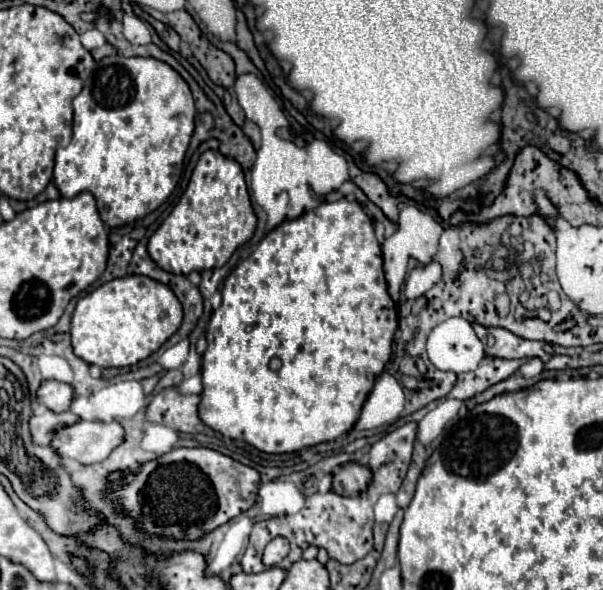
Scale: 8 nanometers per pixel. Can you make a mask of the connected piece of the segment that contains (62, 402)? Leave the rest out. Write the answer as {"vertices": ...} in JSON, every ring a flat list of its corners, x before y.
{"vertices":[[48,380,38,390,38,402,48,406,52,412,66,412,74,400,74,388,66,382]]}

